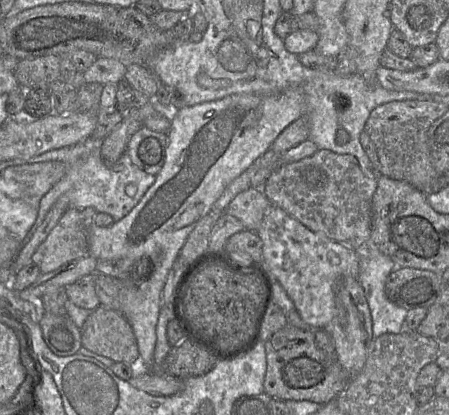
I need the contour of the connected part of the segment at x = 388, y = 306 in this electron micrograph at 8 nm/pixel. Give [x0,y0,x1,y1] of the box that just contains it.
[368,291,408,338]

